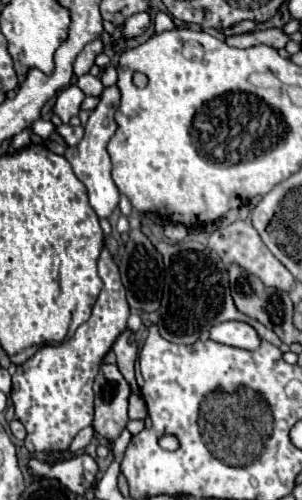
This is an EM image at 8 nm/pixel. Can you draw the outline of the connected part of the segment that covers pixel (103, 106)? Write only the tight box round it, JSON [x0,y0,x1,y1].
[64,86,120,218]

